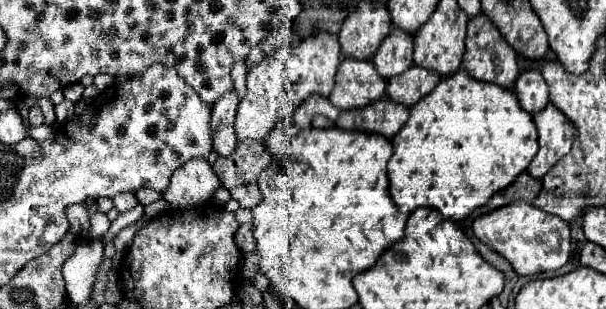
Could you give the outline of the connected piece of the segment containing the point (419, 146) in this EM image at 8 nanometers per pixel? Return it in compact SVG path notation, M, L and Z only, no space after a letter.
M459 69L453 77L441 79L429 95L411 107L407 123L401 127L401 133L393 137L393 157L387 163L389 191L403 213L413 213L417 207L433 207L445 219L461 221L477 207L485 205L493 193L511 185L515 177L529 167L537 149L539 143L533 115L527 115L525 109L521 109L513 89L477 81Z

